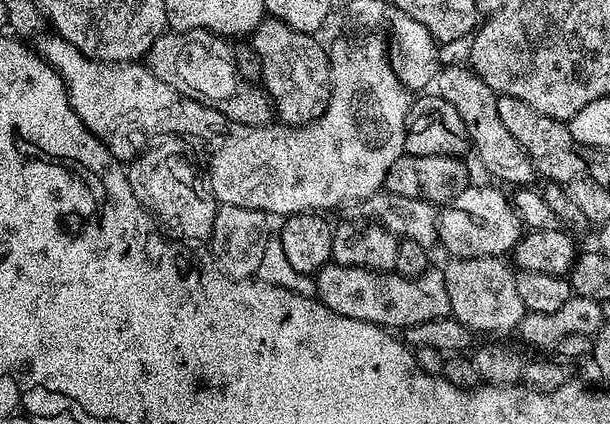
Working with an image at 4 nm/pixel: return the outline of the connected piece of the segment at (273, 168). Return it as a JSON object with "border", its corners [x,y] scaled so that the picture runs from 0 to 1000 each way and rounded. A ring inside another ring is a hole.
{"border":[[[90,80],[67,83],[57,97],[56,113],[102,184],[121,269],[128,269],[141,307],[159,321],[190,377],[221,377],[238,356],[236,321],[316,321],[330,330],[341,356],[338,434],[361,481],[403,486],[410,495],[457,514],[470,514],[484,500],[557,491],[562,481],[584,486],[630,443],[630,422],[639,392],[646,392],[646,382],[664,366],[662,330],[669,316],[670,257],[679,236],[670,210],[646,175],[631,97],[628,104],[623,94],[603,94],[598,104],[584,106],[570,94],[557,94],[551,106],[543,106],[544,229],[523,281],[511,292],[490,297],[441,288],[430,302],[411,302],[397,288],[384,288],[357,259],[292,222],[234,149],[169,151],[149,142],[128,118],[128,108],[115,108],[108,90]]]}

